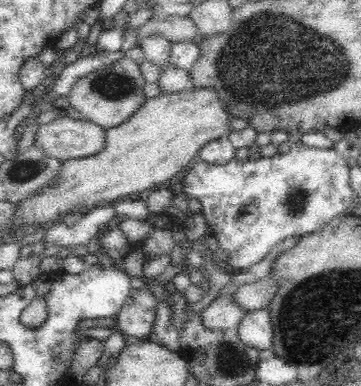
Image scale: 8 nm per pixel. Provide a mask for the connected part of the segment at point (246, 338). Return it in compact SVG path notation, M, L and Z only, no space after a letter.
M269 309L250 311L238 325L237 333L246 347L254 349L270 349L272 345L272 325L270 325Z

